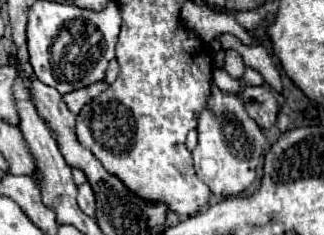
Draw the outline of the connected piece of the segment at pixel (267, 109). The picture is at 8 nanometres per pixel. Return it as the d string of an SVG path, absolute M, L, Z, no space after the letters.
M267 85L243 87L241 99L243 99L245 107L247 107L249 117L255 119L261 129L269 129L269 127L275 125L279 105L277 105L277 99L273 97L273 93L271 93L271 89Z

